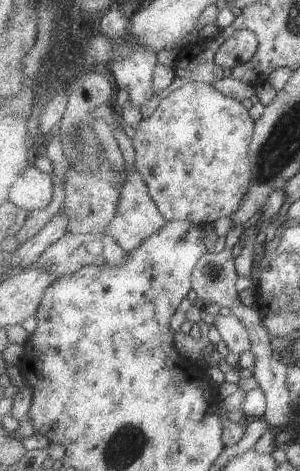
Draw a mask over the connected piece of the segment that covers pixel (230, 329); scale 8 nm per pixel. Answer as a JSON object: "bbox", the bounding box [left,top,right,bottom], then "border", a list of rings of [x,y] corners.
{"bbox":[214,313,253,356],"border":[[[233,313],[228,316],[218,314],[214,319],[214,326],[219,330],[229,351],[240,356],[242,352],[251,349],[253,332],[247,329],[244,319],[237,318]]]}

